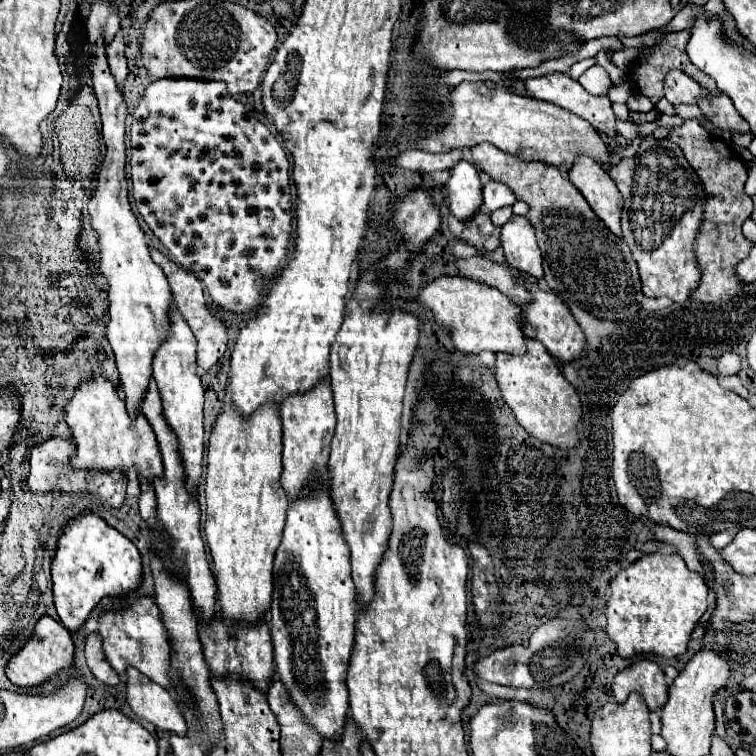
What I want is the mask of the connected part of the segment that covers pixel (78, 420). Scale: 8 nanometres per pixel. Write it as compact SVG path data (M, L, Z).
M104 378L88 380L76 390L74 398L66 406L66 422L76 440L76 458L72 458L74 470L100 470L100 472L120 472L124 476L140 474L144 478L156 478L164 472L162 456L158 450L152 426L140 414L132 420L126 412L124 400Z

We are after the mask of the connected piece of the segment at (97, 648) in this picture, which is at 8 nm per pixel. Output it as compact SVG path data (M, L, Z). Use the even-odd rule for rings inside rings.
M94 632L86 638L86 664L90 668L90 672L104 684L108 686L116 686L120 682L120 676L116 674L116 670L108 664L104 652L102 652L102 644L100 644L100 634Z

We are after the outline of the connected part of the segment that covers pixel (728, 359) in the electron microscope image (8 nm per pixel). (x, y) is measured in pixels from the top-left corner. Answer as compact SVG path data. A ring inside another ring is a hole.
M726 352L718 358L718 372L720 374L736 374L740 370L740 356Z

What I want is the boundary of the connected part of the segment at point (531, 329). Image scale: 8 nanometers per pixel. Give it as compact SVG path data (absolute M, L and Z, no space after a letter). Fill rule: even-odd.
M522 272L514 274L516 282L522 282L524 288L528 290L528 294L532 296L530 302L524 302L520 308L524 312L524 324L522 324L522 332L526 338L534 338L540 340L548 352L552 356L556 356L562 362L570 362L576 360L580 356L580 352L584 352L584 332L580 330L578 322L574 320L574 316L570 314L568 306L554 294L554 292L546 292L542 290L536 282L532 282L530 278L526 278Z

